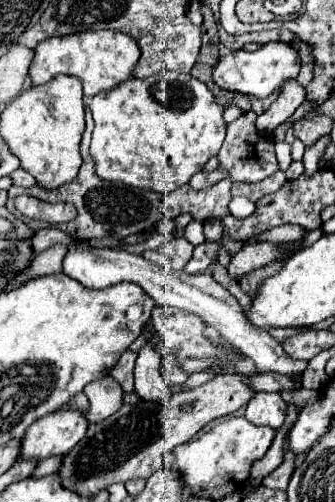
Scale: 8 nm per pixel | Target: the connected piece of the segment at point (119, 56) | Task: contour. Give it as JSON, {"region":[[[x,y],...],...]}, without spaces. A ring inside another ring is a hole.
{"region":[[[83,31],[65,37],[51,37],[39,43],[35,47],[35,59],[29,69],[29,77],[33,85],[43,85],[57,75],[73,75],[81,81],[85,97],[95,97],[97,93],[109,91],[131,79],[137,59],[139,47],[133,37],[119,31]]]}

